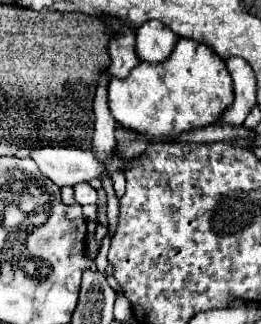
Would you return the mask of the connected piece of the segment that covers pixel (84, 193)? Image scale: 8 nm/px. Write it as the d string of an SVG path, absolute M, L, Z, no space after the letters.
M77 183L73 189L75 189L75 199L79 205L97 203L97 191L89 183Z

